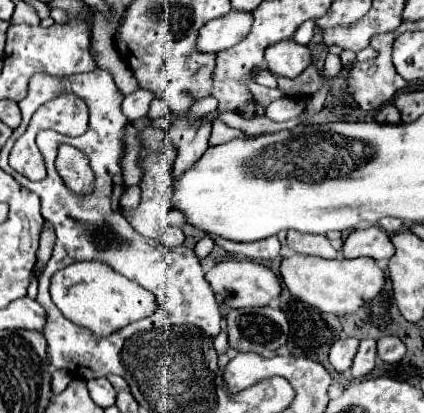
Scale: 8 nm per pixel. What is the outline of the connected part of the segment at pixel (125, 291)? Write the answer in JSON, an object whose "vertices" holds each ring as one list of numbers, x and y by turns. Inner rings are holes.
{"vertices":[[77,262,51,278,51,298,65,318,93,330,97,336,107,336,117,328,153,314,155,296,137,282,117,274,105,262]]}

